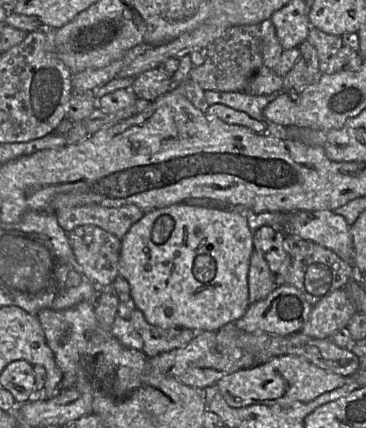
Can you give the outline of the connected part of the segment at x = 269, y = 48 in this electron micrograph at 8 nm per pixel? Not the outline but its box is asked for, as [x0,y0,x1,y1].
[259,20,299,78]

